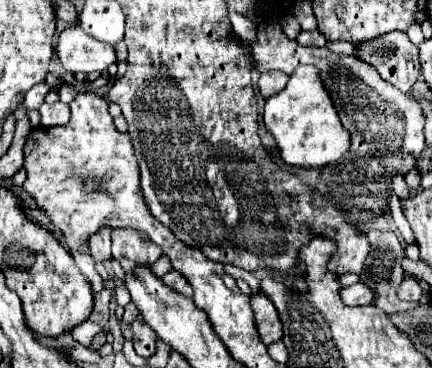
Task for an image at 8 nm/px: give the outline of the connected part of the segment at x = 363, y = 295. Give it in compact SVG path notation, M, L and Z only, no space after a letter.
M354 283L348 287L340 289L340 299L348 307L358 307L358 305L370 305L374 301L374 291L366 289L364 283Z

